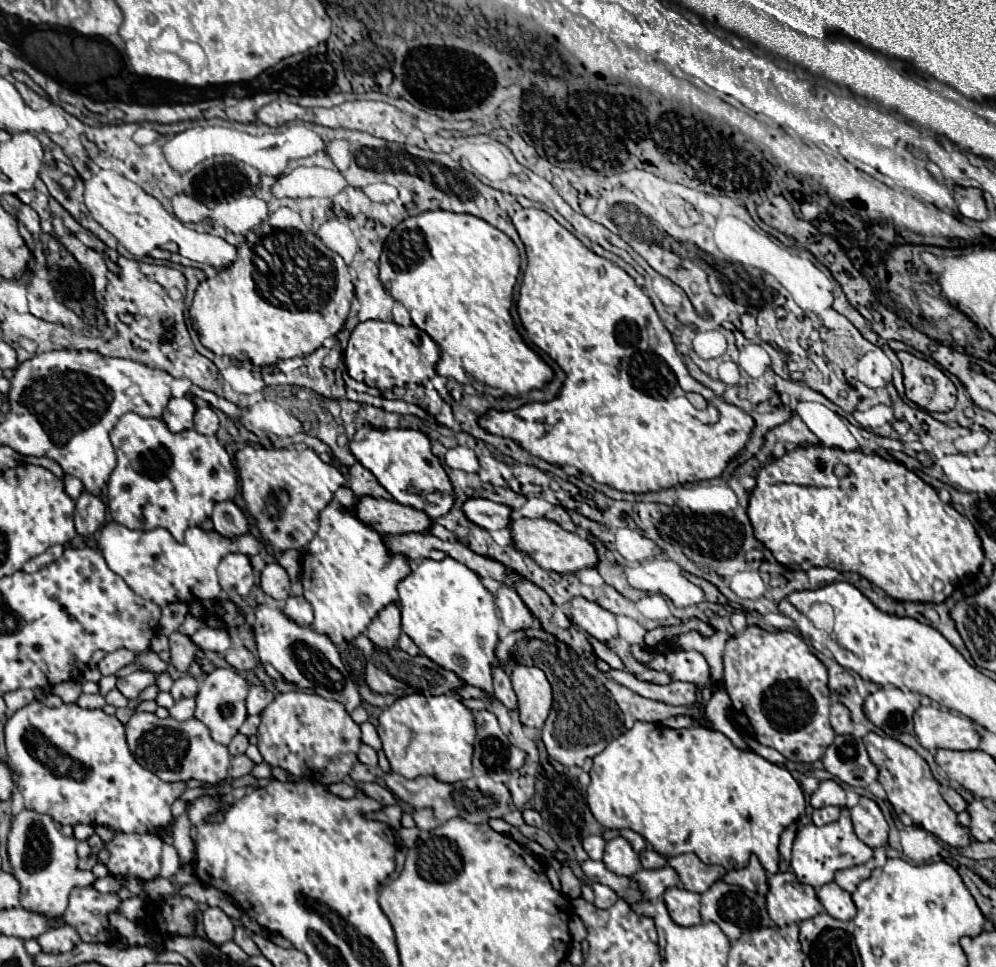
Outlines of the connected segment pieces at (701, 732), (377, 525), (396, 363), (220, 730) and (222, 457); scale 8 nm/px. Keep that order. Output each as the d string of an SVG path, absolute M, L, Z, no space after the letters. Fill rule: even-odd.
M636 722L594 758L590 776L588 806L604 828L634 830L666 858L694 852L704 864L720 864L726 870L744 868L750 854L756 854L768 872L778 872L780 834L802 816L806 804L800 784L784 766L776 766L752 750L740 750L728 736L704 726L674 730Z
M362 496L354 506L356 518L380 534L424 532L432 524L426 512L402 506L394 500Z
M366 320L360 322L348 340L344 350L344 364L348 374L374 386L378 390L394 388L394 386L412 386L424 384L437 375L436 364L440 358L438 345L424 331L412 326L404 328L396 322L382 322L382 320ZM412 334L412 338L410 338Z
M216 668L212 674L208 674L202 684L200 692L196 696L196 712L194 718L204 722L210 730L210 736L220 742L228 744L232 736L238 732L242 722L246 720L246 696L248 696L248 682L242 678L236 670L226 670L226 668Z
M124 414L114 430L110 432L110 440L114 444L118 464L108 480L108 508L114 522L120 522L134 530L154 530L166 528L176 542L184 542L186 528L202 526L210 514L214 504L232 500L238 494L238 472L234 468L232 458L218 442L216 436L204 436L196 430L184 430L180 434L172 434L168 426L158 418L142 418L136 414Z

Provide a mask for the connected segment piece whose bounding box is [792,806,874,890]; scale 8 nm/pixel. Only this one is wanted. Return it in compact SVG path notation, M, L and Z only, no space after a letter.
M846 806L842 808L842 814L840 814L840 818L834 824L800 826L796 836L798 838L794 840L794 848L792 848L792 868L794 868L794 874L798 876L800 882L810 884L816 890L820 886L832 882L834 874L838 870L852 868L852 866L858 866L858 864L866 864L874 856L874 850L870 846L866 846L856 836L856 832L852 828L852 822L850 822L850 812L848 812Z

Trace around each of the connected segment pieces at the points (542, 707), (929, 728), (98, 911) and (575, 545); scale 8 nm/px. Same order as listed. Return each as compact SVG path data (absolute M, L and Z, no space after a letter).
M518 664L512 670L512 686L518 696L520 722L524 726L542 728L552 708L552 688L544 672L536 666Z
M920 706L914 712L914 732L920 744L928 750L976 750L980 742L970 718L938 710L934 706Z
M92 886L74 888L62 924L74 926L84 942L118 944L118 930L110 926L108 914L120 912L122 900L116 894L100 894Z
M522 516L522 518L510 522L510 532L512 532L512 546L518 552L528 554L544 570L574 574L574 572L578 572L582 568L596 566L596 562L598 562L596 550L588 540L584 540L584 538L572 534L572 532L566 532L560 524L556 524L556 522L548 520L548 518L524 518Z

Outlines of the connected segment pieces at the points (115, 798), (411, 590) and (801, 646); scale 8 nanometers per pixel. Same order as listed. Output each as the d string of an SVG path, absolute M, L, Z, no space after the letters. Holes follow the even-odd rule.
M34 700L8 718L4 732L8 764L18 774L18 790L24 796L26 808L50 814L60 824L108 826L116 832L152 832L172 824L170 806L186 786L162 782L156 774L142 768L126 744L124 724L116 716L108 716L102 710L84 710L78 704L48 708ZM48 746L54 746L60 752L60 760L50 760Z
M444 558L438 562L422 560L416 568L410 570L410 574L404 580L400 580L398 594L400 594L400 610L402 610L402 630L420 648L420 654L430 658L444 670L454 672L462 682L480 688L492 702L498 702L492 688L492 666L496 660L494 650L498 646L500 618L494 596L482 586L478 574L452 558Z
M748 626L744 632L740 632L738 636L732 636L728 642L726 642L726 654L724 654L724 688L726 692L730 694L732 698L732 720L734 724L748 736L756 738L760 744L764 746L770 746L770 748L776 748L782 756L786 756L790 762L816 762L822 758L824 750L834 742L834 730L828 722L828 716L830 716L830 690L828 690L828 670L826 666L810 652L810 648L806 646L806 642L792 634L792 632L766 632L758 626Z

